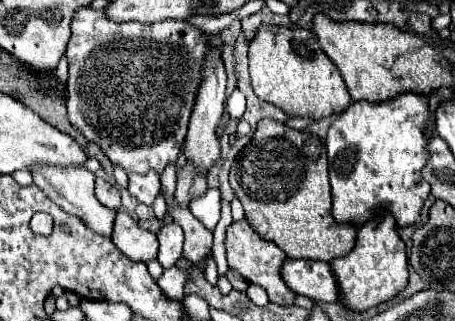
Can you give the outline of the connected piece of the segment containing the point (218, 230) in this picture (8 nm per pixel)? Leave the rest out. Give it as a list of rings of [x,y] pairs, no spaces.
[[[222,200],[222,218],[214,228],[214,246],[212,246],[212,254],[214,254],[220,276],[226,276],[226,272],[230,270],[228,262],[226,262],[226,250],[224,250],[224,234],[226,234],[226,228],[230,226],[230,222],[232,222],[230,204],[226,200]]]

